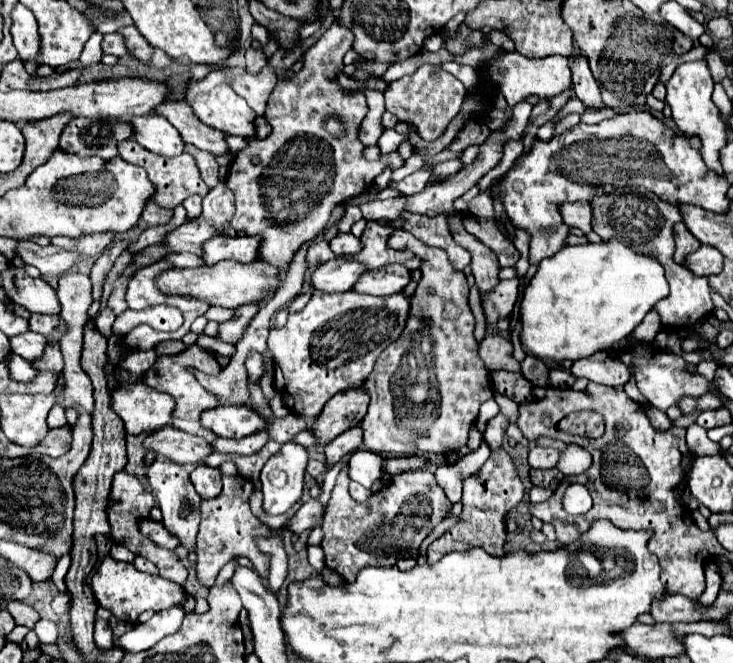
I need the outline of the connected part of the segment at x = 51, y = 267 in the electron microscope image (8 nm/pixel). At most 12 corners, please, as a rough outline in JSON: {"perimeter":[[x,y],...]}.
{"perimeter":[[21,242],[17,254],[43,276],[71,270],[79,252]]}

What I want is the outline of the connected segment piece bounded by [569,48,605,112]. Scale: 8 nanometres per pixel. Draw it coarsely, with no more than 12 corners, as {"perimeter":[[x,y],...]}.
{"perimeter":[[579,48],[569,58],[573,92],[587,110],[605,104]]}

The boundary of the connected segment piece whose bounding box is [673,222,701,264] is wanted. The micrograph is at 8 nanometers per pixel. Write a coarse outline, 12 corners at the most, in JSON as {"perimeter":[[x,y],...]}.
{"perimeter":[[683,222],[675,224],[673,260],[683,264],[701,242]]}

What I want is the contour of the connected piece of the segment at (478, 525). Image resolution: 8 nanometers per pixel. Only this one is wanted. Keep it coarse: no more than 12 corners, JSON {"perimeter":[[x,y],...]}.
{"perimeter":[[499,448],[463,480],[463,512],[427,564],[481,546],[503,556],[505,516],[523,498]]}

